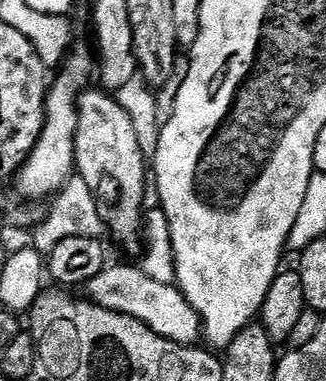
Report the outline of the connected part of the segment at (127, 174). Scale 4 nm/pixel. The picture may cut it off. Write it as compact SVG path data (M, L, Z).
M88 88L79 97L79 118L75 132L75 168L96 200L106 232L133 251L139 244L145 208L145 179L149 165L137 143L133 125L110 92Z

